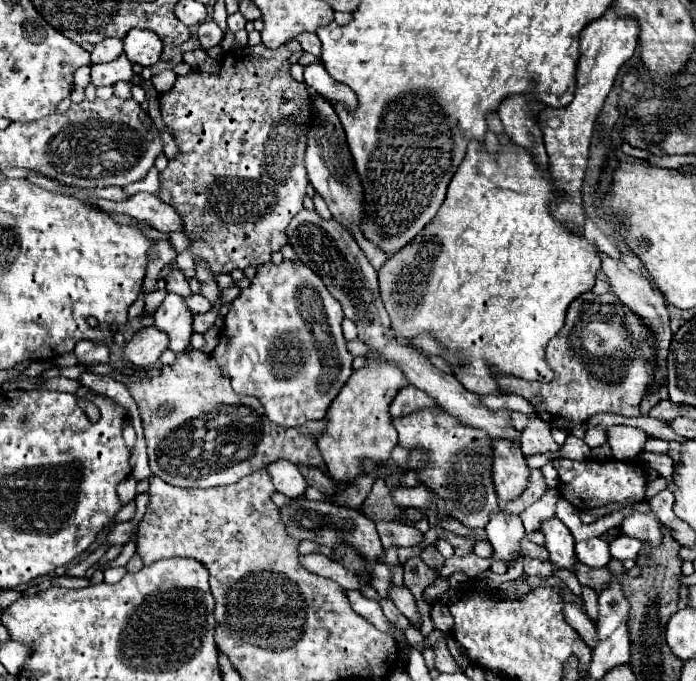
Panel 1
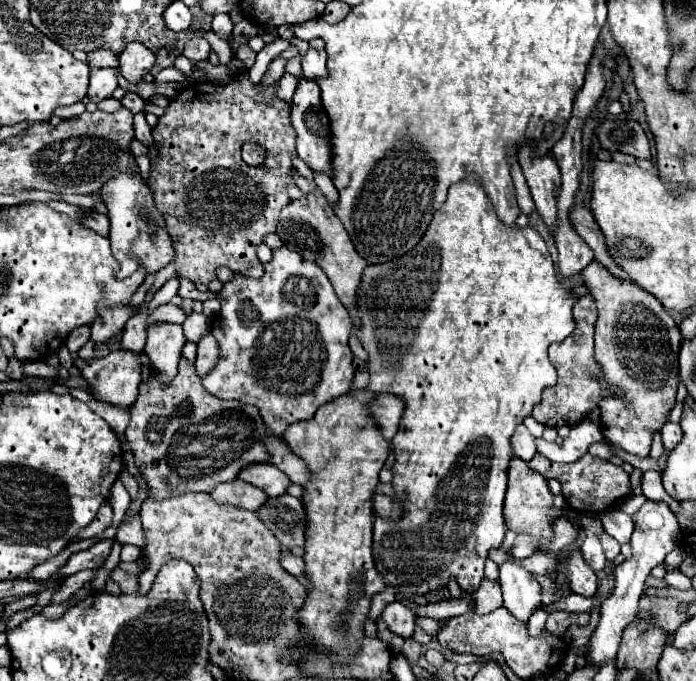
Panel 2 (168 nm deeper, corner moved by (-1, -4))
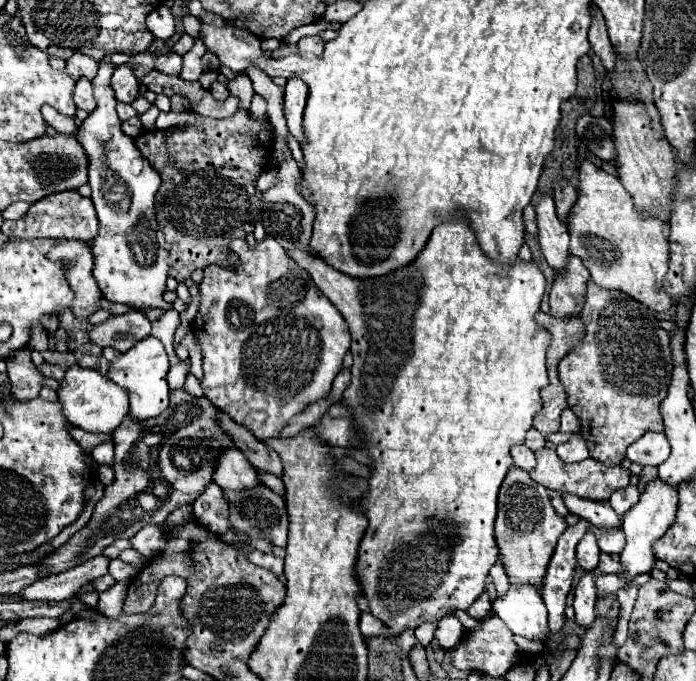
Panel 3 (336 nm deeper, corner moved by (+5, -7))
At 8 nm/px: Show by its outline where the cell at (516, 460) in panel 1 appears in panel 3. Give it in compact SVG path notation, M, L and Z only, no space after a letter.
M512 466L506 474L498 494L498 516L496 516L496 544L500 548L500 560L506 566L512 584L526 582L536 588L542 584L548 560L556 548L558 538L566 530L566 522L558 516L550 504L548 488L536 484L528 472Z

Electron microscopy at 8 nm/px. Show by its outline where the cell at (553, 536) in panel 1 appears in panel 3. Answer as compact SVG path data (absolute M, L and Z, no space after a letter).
M584 572L582 578L578 580L576 588L574 588L574 610L576 610L576 624L590 628L596 612L594 612L594 604L596 604L596 586L594 586L594 578L590 572Z

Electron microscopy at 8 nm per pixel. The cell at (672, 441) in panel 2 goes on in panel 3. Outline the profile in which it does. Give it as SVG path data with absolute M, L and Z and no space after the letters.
M646 432L638 442L634 442L626 458L640 466L660 466L670 454L670 444L664 432Z

